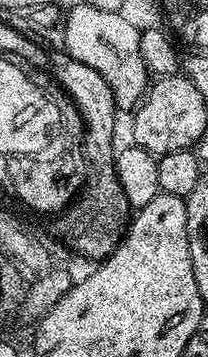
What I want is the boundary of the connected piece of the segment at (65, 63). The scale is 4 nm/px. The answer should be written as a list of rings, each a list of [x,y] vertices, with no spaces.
[[[61,53],[58,54],[58,59],[55,59],[55,67],[57,63],[57,78],[56,82],[63,88],[65,94],[69,95],[73,99],[74,105],[77,106],[77,112],[81,114],[81,122],[83,124],[83,150],[85,152],[85,162],[87,164],[87,170],[85,173],[85,182],[82,183],[80,191],[77,193],[77,198],[60,212],[56,216],[57,219],[53,223],[53,235],[62,243],[65,247],[70,247],[77,255],[82,255],[85,259],[97,259],[93,261],[104,261],[112,255],[113,250],[121,244],[122,239],[125,238],[125,232],[131,222],[131,208],[127,201],[127,193],[123,193],[123,185],[119,185],[119,173],[117,172],[117,156],[115,154],[115,146],[113,147],[113,134],[117,131],[117,115],[119,116],[119,108],[115,97],[111,93],[111,85],[107,85],[107,81],[103,81],[103,77],[99,77],[99,73],[95,73],[95,69],[91,69],[91,65],[87,65],[83,61],[75,61],[70,55]]]

